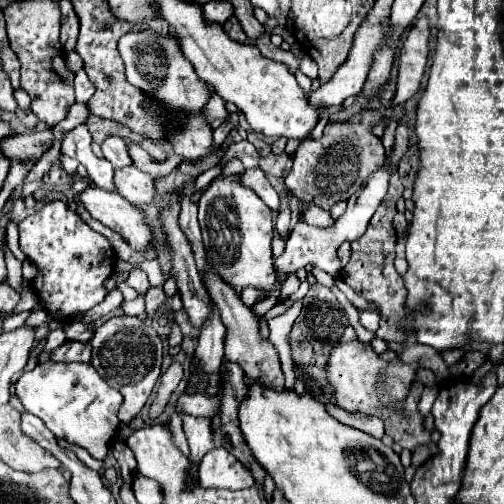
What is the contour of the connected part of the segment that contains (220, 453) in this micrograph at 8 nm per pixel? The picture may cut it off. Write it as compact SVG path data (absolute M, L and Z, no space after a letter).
M215 447L199 463L201 487L223 487L223 489L249 489L255 485L251 471L247 471L227 449Z

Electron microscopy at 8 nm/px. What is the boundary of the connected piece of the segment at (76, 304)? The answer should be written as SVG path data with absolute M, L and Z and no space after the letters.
M59 199L49 201L41 211L23 219L19 223L19 245L39 271L31 281L37 301L55 319L65 321L105 299L103 283L111 275L117 257L107 237L93 231L67 203Z

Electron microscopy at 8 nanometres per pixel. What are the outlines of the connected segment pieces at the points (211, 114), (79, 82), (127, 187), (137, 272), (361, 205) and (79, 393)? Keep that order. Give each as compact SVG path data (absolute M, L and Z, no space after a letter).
M211 91L211 99L209 99L207 105L203 107L203 115L205 115L207 121L215 121L215 119L227 121L227 119L229 119L229 113L227 113L227 109L225 109L225 101L223 101L215 91Z
M83 69L79 73L75 73L73 85L75 85L75 101L79 101L79 103L87 103L95 93L95 85L89 81L89 77Z
M135 165L121 167L115 171L115 189L135 207L143 207L145 203L151 203L155 193L153 177L139 171Z
M137 267L129 273L127 283L129 283L137 293L147 293L147 289L149 289L147 273L145 273L145 271L141 271L141 269L137 269Z
M399 123L399 125L397 125L395 141L397 141L397 143L395 143L395 149L393 149L391 155L387 157L385 167L381 167L379 171L373 171L373 173L367 177L365 185L363 185L355 195L351 195L351 199L347 199L347 211L345 211L339 219L335 219L335 223L333 223L331 227L313 227L313 225L309 225L309 223L305 223L305 221L301 221L301 219L293 225L293 231L291 231L291 237L289 237L289 241L287 241L287 245L285 245L283 255L275 259L275 275L277 275L275 287L271 287L271 291L251 291L251 287L247 287L247 291L241 291L241 301L243 301L247 307L253 307L257 301L263 301L263 299L271 297L271 295L277 291L277 287L287 281L289 275L297 273L299 269L305 269L307 265L319 267L319 269L327 271L329 275L339 277L341 265L339 265L337 249L339 249L345 241L351 243L351 241L359 239L359 235L365 233L365 229L367 229L373 213L377 211L377 207L381 205L383 197L387 195L387 187L389 187L389 179L391 179L393 171L399 167L401 159L405 157L407 149L409 149L409 127L407 127L405 123Z
M39 363L33 371L25 371L19 377L15 383L15 393L19 395L23 407L37 415L57 439L65 439L87 449L91 457L99 461L107 455L117 433L117 409L123 395L115 387L107 385L91 363Z

